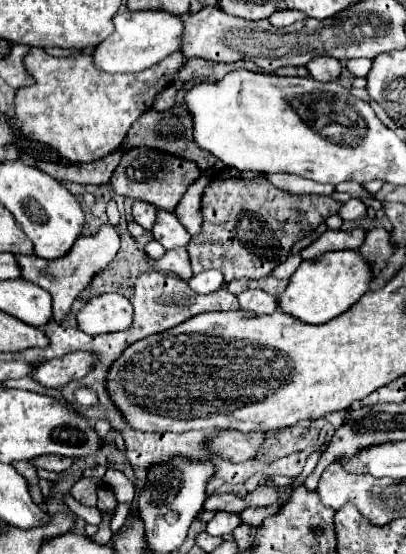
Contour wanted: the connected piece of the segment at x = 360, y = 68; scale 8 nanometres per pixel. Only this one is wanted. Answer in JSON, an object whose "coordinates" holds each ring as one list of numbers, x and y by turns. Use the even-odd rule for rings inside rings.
{"coordinates":[[353,59,353,61,347,61,347,71,353,75,353,77,365,77,371,69,371,59]]}

